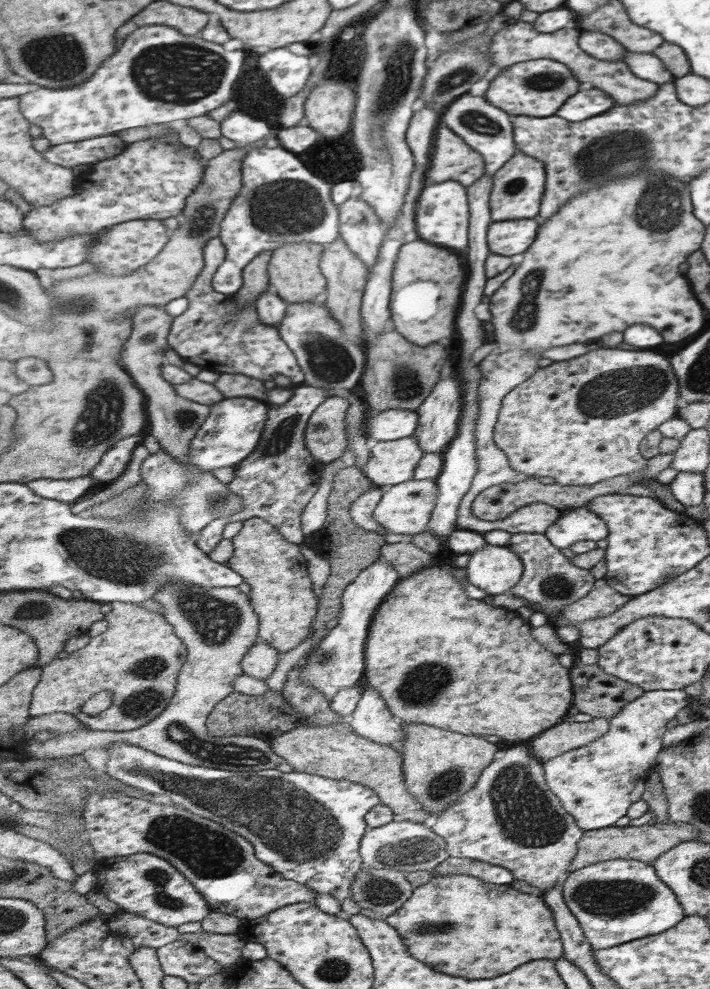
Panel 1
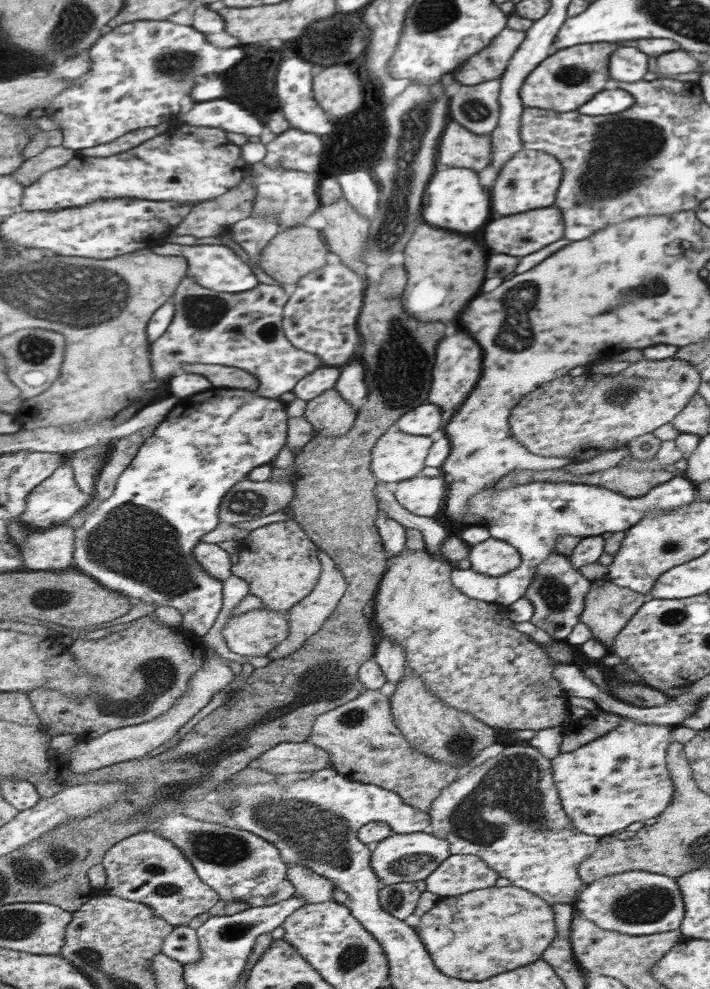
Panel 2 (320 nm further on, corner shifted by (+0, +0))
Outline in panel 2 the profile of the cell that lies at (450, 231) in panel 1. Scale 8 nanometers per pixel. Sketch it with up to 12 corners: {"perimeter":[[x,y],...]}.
{"perimeter":[[477,171],[435,172],[425,192],[429,224],[475,232],[491,216]]}

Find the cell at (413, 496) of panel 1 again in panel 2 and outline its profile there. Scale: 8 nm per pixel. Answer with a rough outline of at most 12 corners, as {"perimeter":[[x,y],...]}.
{"perimeter":[[440,475],[397,483],[397,500],[417,516],[433,517],[447,484]]}

